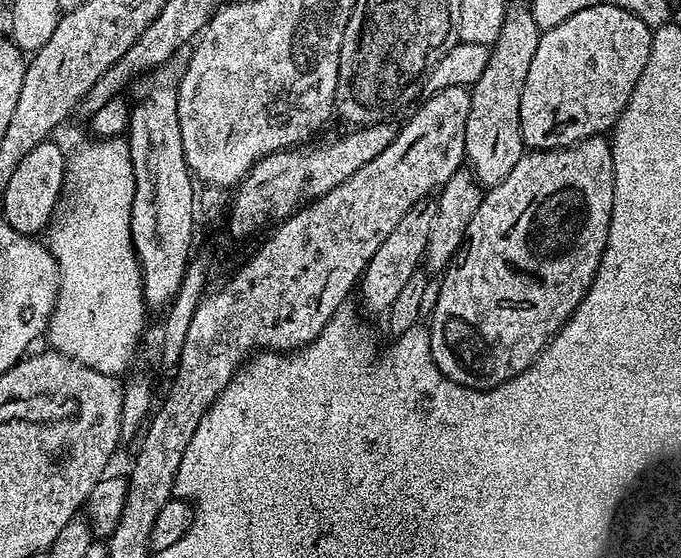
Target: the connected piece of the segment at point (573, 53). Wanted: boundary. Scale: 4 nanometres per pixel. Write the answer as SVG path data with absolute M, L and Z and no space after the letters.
M586 6L586 10L578 10L578 14L570 14L566 22L558 22L558 26L541 31L538 51L530 62L530 70L526 73L526 86L522 86L522 106L520 107L520 129L524 139L524 147L528 150L547 150L550 148L569 148L588 136L611 133L616 127L616 119L626 110L626 102L630 102L630 94L634 94L634 86L638 86L638 78L642 78L642 70L646 70L646 62L650 58L653 29L649 28L642 18L630 14L630 10L622 10L622 6Z

